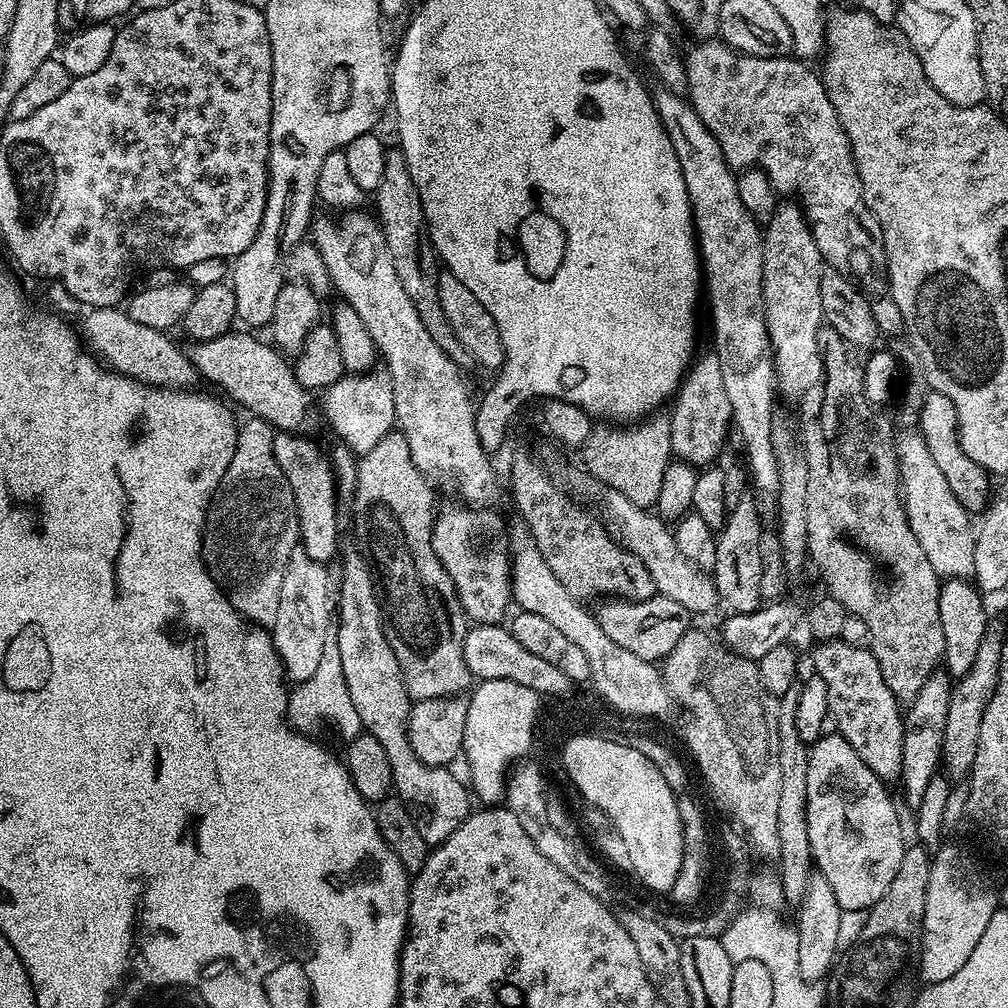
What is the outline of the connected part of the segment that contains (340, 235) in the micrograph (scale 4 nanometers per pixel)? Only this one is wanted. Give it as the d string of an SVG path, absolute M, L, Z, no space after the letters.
M348 214L345 220L335 220L332 216L317 215L310 225L310 240L322 254L331 278L331 287L340 291L343 303L354 306L358 310L358 318L366 322L366 330L370 330L370 338L374 338L377 353L388 362L386 371L392 379L394 390L394 406L396 407L396 428L410 442L410 458L414 458L414 466L429 481L444 479L450 487L456 488L461 501L469 506L492 506L500 496L500 484L496 481L496 472L488 461L485 445L481 444L476 429L476 409L474 399L464 385L461 365L454 363L430 338L426 326L422 326L422 318L418 318L418 310L414 310L414 302L410 302L406 294L406 286L398 279L398 270L394 270L394 258L390 254L390 246L386 246L384 230L375 219L368 216Z

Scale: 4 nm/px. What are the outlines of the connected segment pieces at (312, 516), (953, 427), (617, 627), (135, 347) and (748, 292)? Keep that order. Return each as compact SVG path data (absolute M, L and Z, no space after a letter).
M277 431L274 438L274 458L282 466L282 474L294 490L294 502L300 523L300 544L310 558L327 565L328 559L336 552L336 535L340 532L340 520L336 517L338 497L336 475L332 473L332 461L312 440L303 440L303 435Z
M928 391L920 411L918 425L920 436L926 442L926 447L930 450L931 457L934 458L934 463L938 465L938 470L942 470L943 476L946 477L950 490L954 490L954 498L958 498L958 502L962 502L962 506L969 514L979 514L988 507L990 497L993 495L992 484L988 481L991 480L990 474L982 466L978 466L978 462L974 462L974 458L970 458L966 454L966 450L962 450L957 430L958 412L954 410L954 402L950 402L950 398L946 398L946 394Z
M659 594L648 600L617 600L609 599L600 609L595 609L597 622L606 630L612 641L618 642L630 654L638 654L638 658L646 658L653 662L663 661L665 656L682 642L682 634L686 634L690 627L690 613L678 602Z
M94 308L87 313L81 324L78 324L82 339L89 349L113 372L129 376L150 384L153 388L178 388L188 390L198 380L196 367L188 361L188 353L171 340L167 331L142 326L134 322L127 311L115 308Z
M661 86L657 87L656 90L656 93L651 93L650 98L656 104L656 113L662 122L662 126L666 130L666 134L670 138L670 146L674 146L674 154L678 154L678 166L682 166L682 178L686 178L686 190L688 191L690 202L692 203L692 218L702 261L702 276L706 281L706 304L708 300L708 308L712 311L712 340L716 343L716 345L714 345L714 351L718 358L718 366L722 366L722 383L726 385L726 394L730 397L732 423L735 431L740 431L740 436L744 439L744 448L748 451L746 468L750 473L751 487L753 489L756 487L757 494L755 493L755 495L758 497L761 505L771 505L773 501L775 501L776 491L780 489L780 471L776 465L776 455L774 454L774 448L772 446L772 425L774 423L774 417L772 417L772 398L774 396L773 389L776 390L778 385L776 383L776 370L772 366L772 343L768 337L764 295L762 294L762 254L764 253L762 228L761 225L756 223L756 219L750 214L750 210L746 210L746 206L742 206L742 197L738 194L738 182L736 181L737 173L726 162L726 158L722 154L722 146L718 146L718 138L714 138L714 134L710 134L710 130L706 130L706 122L702 122L702 118L698 118L698 114L692 109L691 103L689 103L685 97L671 93Z

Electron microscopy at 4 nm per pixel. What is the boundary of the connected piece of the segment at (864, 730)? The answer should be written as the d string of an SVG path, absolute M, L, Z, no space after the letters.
M842 639L826 640L815 645L812 664L829 691L828 712L838 721L838 734L854 746L858 758L885 782L896 782L902 770L902 734L904 718L901 701L886 686L882 670L871 647L850 646Z

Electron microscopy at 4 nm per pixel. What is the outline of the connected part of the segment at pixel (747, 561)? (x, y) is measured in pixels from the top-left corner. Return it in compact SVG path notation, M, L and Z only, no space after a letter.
M745 498L738 506L729 511L723 528L719 529L716 538L716 557L710 570L716 581L717 597L732 612L752 612L761 607L762 597L762 550L760 549L760 512L757 501Z

